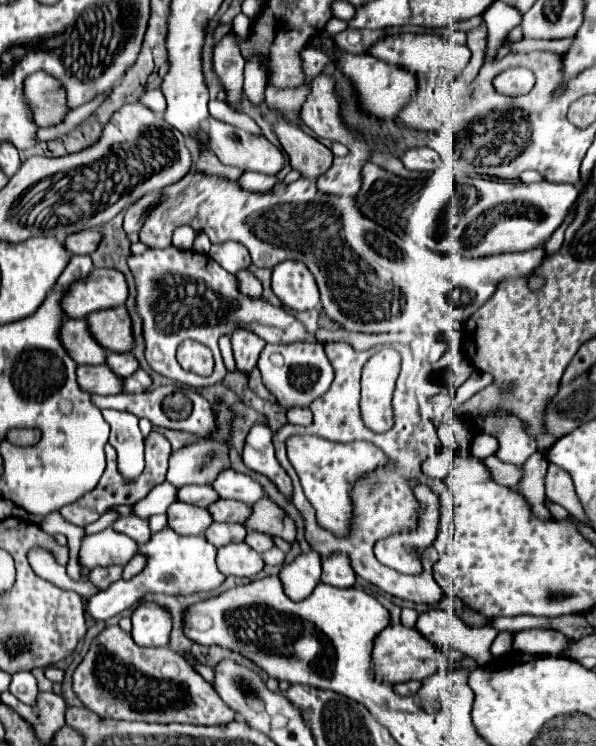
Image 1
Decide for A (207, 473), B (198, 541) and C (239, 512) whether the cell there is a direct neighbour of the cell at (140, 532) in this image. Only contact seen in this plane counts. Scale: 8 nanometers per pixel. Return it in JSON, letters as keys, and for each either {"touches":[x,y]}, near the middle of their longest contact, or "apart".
{"A":"apart","B":{"touches":[146,542]},"C":"apart"}

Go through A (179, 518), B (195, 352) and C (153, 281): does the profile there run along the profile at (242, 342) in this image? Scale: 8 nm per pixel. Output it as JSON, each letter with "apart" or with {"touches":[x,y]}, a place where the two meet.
{"A":"apart","B":"apart","C":{"touches":[252,332]}}

